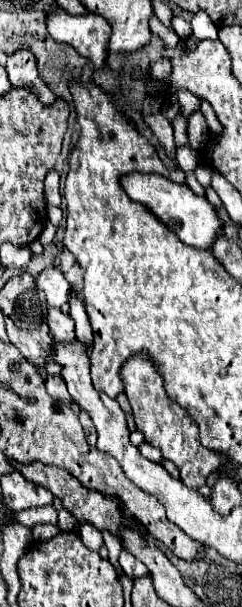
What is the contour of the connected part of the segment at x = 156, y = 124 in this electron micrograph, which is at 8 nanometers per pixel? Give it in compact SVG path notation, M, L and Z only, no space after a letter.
M156 113L156 115L144 115L144 121L150 127L150 131L158 137L164 153L170 159L176 159L176 145L174 145L174 133L172 133L170 121L164 115L160 115L160 113Z

